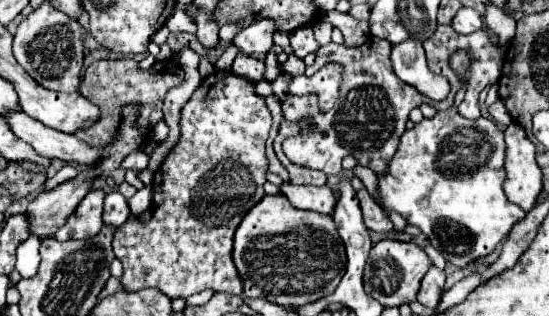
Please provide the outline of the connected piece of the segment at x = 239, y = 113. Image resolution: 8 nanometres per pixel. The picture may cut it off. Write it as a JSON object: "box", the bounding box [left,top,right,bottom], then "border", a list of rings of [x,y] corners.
{"box":[114,71,272,299],"border":[[[216,71],[202,79],[192,99],[182,109],[182,135],[176,147],[168,153],[152,183],[152,217],[144,223],[130,219],[114,233],[114,255],[120,259],[124,273],[120,283],[126,291],[156,287],[170,299],[188,299],[204,289],[242,295],[242,279],[232,261],[234,233],[242,217],[264,197],[268,161],[264,143],[272,125],[272,115],[262,97],[254,93],[254,83],[228,71]]]}

